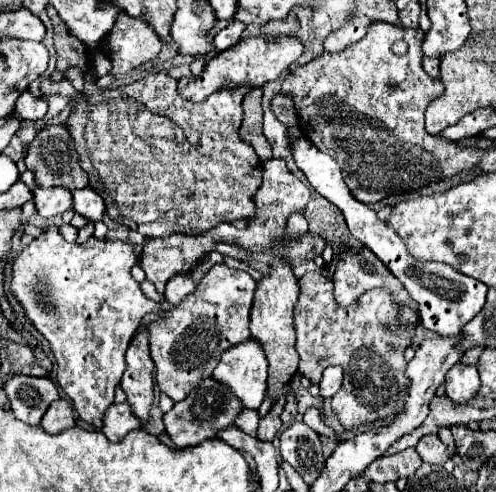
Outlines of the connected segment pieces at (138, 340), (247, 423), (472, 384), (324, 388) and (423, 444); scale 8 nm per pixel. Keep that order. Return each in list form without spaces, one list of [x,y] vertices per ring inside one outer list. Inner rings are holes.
[[[142,328],[130,342],[126,350],[126,372],[122,376],[122,390],[128,396],[128,404],[140,424],[144,426],[150,418],[150,406],[154,400],[154,362],[150,360],[148,332]]]
[[[244,408],[242,414],[234,420],[234,424],[236,424],[242,432],[256,436],[256,428],[258,428],[259,420],[260,418],[256,410]]]
[[[454,364],[446,374],[446,396],[458,404],[468,402],[480,390],[480,378],[476,366],[468,364]]]
[[[328,366],[322,374],[322,380],[320,380],[320,396],[322,398],[332,398],[338,390],[340,390],[340,384],[342,384],[342,368],[340,366]]]
[[[426,434],[418,446],[416,446],[416,452],[420,454],[420,458],[424,462],[430,462],[430,464],[444,464],[448,458],[450,458],[450,452],[446,448],[446,444],[438,438],[438,434]]]

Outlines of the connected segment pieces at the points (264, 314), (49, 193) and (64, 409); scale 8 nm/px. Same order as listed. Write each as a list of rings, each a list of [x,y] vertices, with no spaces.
[[[274,258],[270,264],[270,276],[264,276],[258,282],[254,306],[250,314],[250,330],[254,340],[260,340],[260,346],[264,348],[264,354],[268,356],[268,396],[272,402],[282,398],[286,394],[286,388],[290,386],[290,380],[294,372],[298,370],[298,352],[294,348],[296,342],[296,328],[294,328],[294,304],[298,300],[298,278],[294,276],[292,268],[280,260]]]
[[[36,188],[34,204],[42,218],[54,218],[72,208],[72,192],[66,188]]]
[[[54,400],[42,418],[42,428],[48,434],[58,434],[58,432],[72,428],[72,426],[76,426],[72,406],[66,400]]]

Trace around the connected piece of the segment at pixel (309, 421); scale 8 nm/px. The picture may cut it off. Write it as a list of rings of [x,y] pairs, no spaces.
[[[313,407],[309,408],[303,416],[303,422],[321,436],[328,437],[335,442],[338,441],[338,439],[336,438],[336,434],[334,434],[334,431],[323,424],[320,417],[320,411],[318,409]]]

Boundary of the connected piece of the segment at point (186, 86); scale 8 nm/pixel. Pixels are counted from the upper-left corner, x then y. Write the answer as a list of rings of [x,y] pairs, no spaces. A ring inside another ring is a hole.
[[[250,36],[240,40],[236,46],[218,52],[202,70],[200,76],[192,78],[186,76],[178,80],[178,94],[190,102],[204,102],[212,92],[222,88],[236,88],[236,86],[262,86],[270,80],[276,80],[290,64],[294,64],[302,54],[302,44],[296,36]]]

